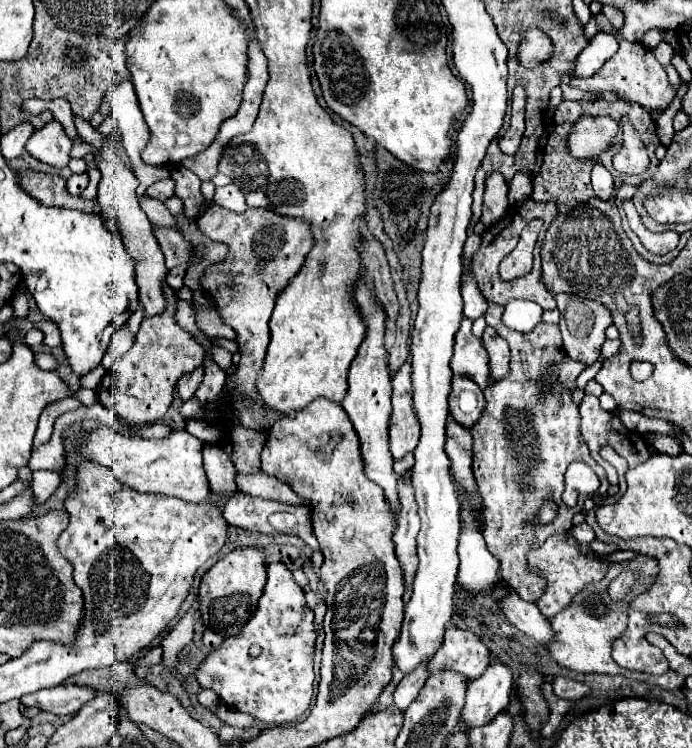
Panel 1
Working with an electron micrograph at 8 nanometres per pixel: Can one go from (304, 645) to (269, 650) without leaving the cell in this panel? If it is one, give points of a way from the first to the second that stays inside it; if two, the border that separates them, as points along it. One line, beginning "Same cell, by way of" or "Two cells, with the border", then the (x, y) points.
Same cell, by way of (287, 644)

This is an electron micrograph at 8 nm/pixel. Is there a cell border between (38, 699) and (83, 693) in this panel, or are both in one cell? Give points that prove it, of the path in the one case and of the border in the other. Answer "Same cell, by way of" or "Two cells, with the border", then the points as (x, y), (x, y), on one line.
Same cell, by way of (61, 697)

